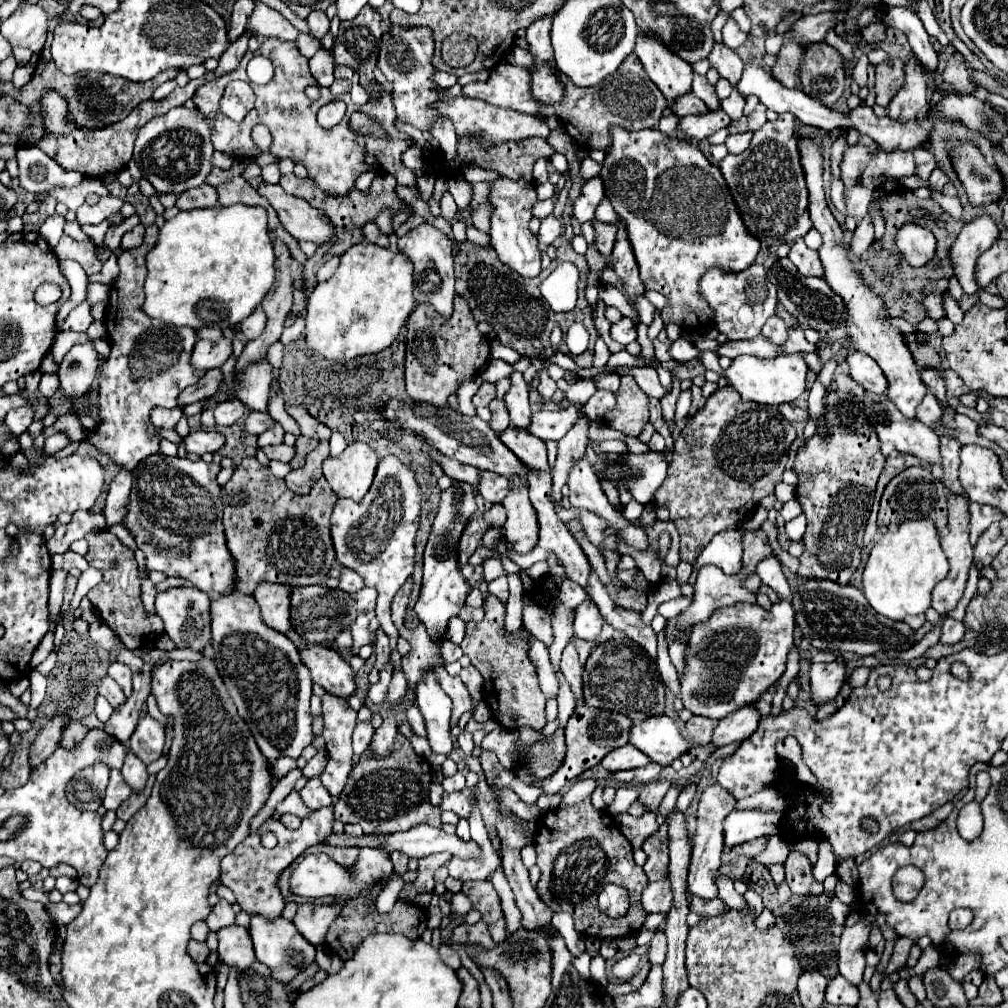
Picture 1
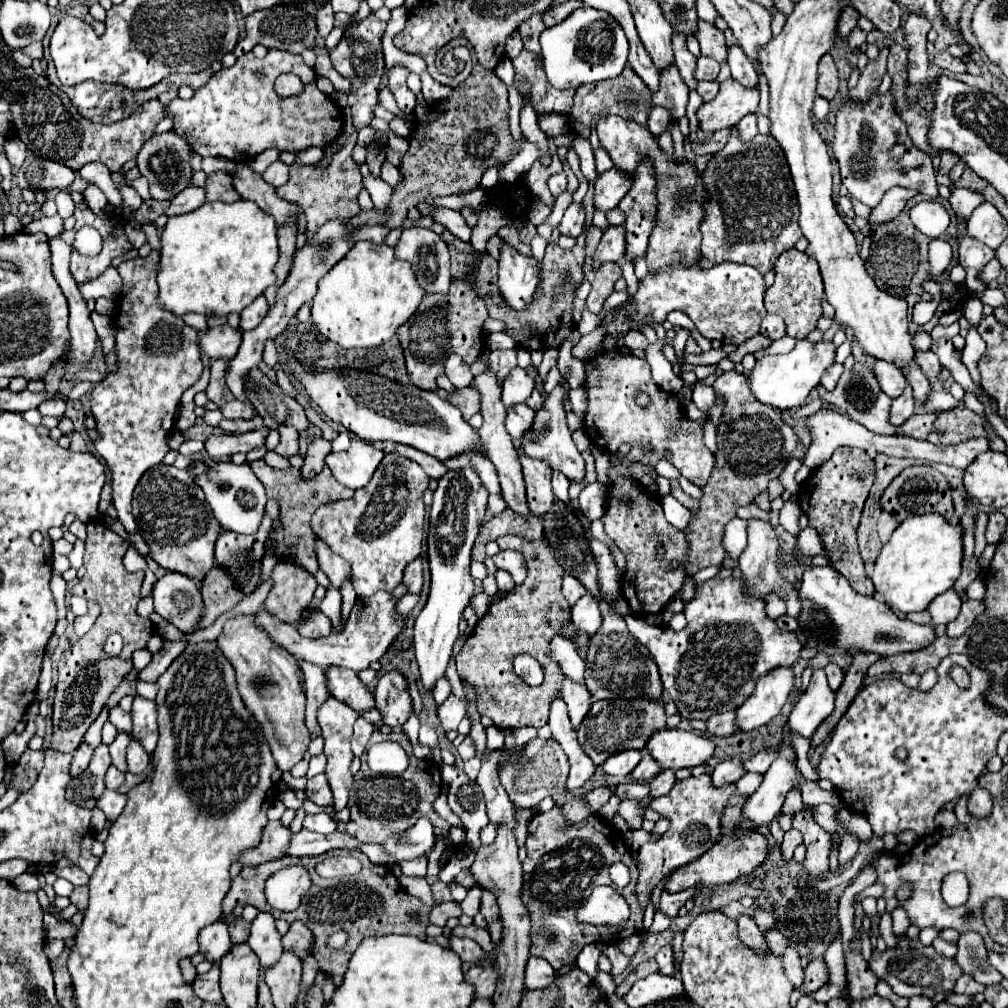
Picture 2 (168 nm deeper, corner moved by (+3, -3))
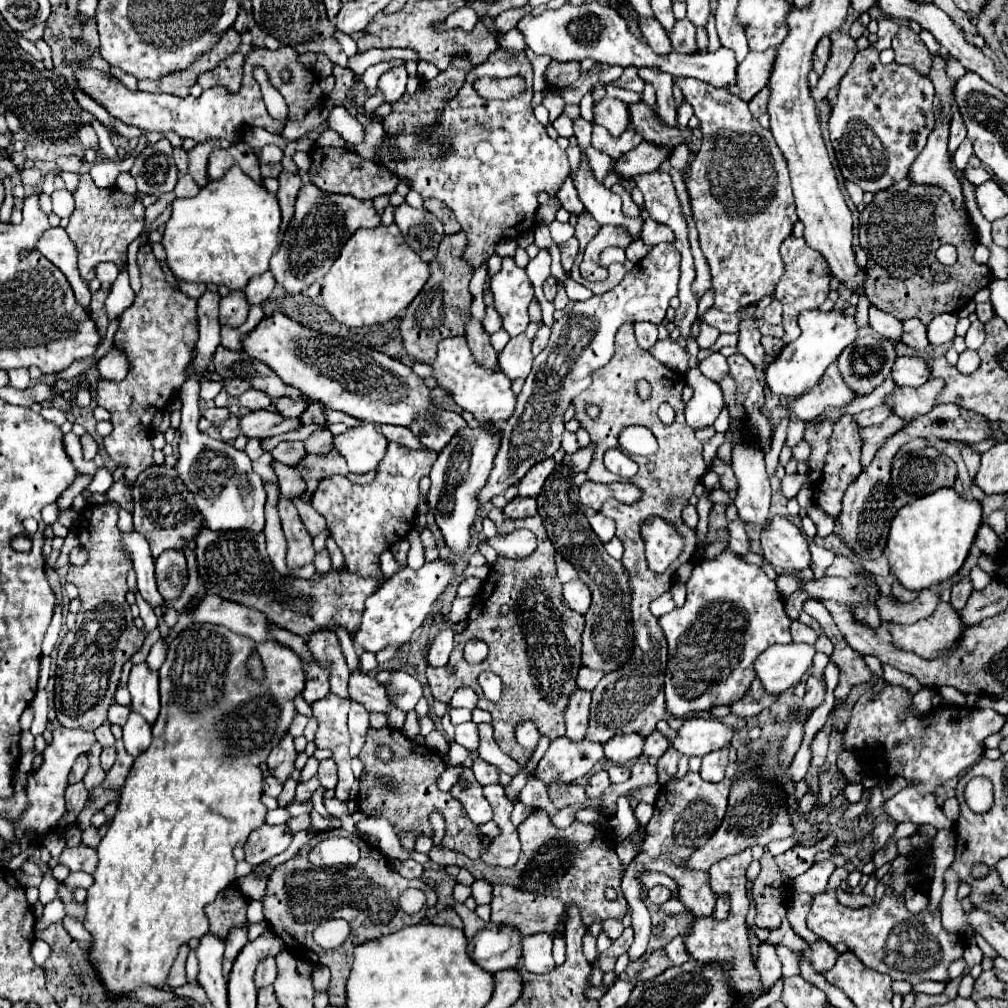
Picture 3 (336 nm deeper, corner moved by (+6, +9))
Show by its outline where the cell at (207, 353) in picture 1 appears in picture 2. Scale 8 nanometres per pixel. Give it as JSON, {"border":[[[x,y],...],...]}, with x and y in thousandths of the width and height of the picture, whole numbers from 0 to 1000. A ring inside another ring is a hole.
{"border":[[[226,321],[208,325],[200,335],[198,335],[198,347],[204,349],[210,357],[212,355],[222,355],[228,357],[240,339],[240,327],[230,325]]]}

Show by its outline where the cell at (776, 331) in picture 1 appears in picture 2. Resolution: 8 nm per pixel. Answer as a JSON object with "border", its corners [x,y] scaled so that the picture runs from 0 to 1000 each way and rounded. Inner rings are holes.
{"border":[[[760,312],[760,315],[756,317],[756,325],[754,329],[766,337],[772,337],[776,335],[780,329],[778,329],[778,317],[770,312]]]}

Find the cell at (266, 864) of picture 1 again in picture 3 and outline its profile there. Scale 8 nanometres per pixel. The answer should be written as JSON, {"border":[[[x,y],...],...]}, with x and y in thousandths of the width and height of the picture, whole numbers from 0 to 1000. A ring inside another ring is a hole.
{"border":[[[261,950],[255,958],[255,964],[253,964],[253,978],[255,980],[261,980],[261,978],[267,978],[273,974],[273,968],[275,968],[275,962],[273,962],[273,950]]]}

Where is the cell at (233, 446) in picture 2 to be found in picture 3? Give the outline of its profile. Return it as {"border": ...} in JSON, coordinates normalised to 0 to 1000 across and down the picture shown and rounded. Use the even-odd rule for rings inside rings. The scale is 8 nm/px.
{"border":[[[253,407],[243,411],[237,419],[239,431],[243,431],[245,435],[257,435],[257,437],[293,427],[297,423],[299,423],[297,417],[291,417],[291,415],[285,417],[273,407]]]}

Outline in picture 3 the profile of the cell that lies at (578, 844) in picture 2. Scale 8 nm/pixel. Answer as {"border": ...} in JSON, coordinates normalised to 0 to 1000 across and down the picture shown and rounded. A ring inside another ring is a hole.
{"border":[[[539,802],[529,804],[523,813],[517,817],[517,857],[509,861],[495,861],[495,859],[483,859],[477,853],[465,853],[457,845],[441,843],[441,841],[430,841],[426,851],[436,859],[455,859],[465,863],[473,873],[483,873],[485,877],[503,877],[513,879],[517,883],[529,883],[541,889],[551,889],[561,897],[561,907],[555,915],[555,927],[561,925],[561,911],[564,903],[564,895],[568,895],[576,903],[576,913],[580,919],[586,919],[588,915],[600,915],[604,911],[618,913],[622,905],[620,889],[616,887],[616,871],[618,871],[618,857],[612,851],[612,845],[608,841],[608,835],[600,829],[598,823],[590,821],[588,817],[568,815],[564,821],[551,821],[543,806]],[[608,881],[612,885],[610,893],[604,893],[600,889],[600,883]]]}

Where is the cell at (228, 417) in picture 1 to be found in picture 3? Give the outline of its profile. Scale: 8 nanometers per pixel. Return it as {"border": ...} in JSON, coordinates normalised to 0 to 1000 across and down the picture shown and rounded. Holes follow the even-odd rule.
{"border":[[[245,387],[245,389],[241,389],[239,393],[237,393],[237,401],[239,403],[243,403],[243,405],[247,405],[247,407],[259,407],[259,405],[265,405],[265,403],[269,403],[269,395],[263,391],[263,389],[257,389],[257,387]]]}

